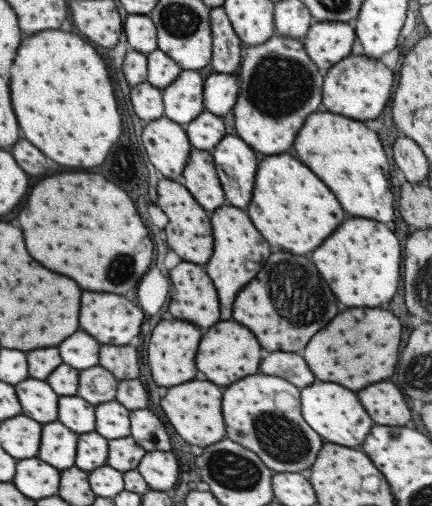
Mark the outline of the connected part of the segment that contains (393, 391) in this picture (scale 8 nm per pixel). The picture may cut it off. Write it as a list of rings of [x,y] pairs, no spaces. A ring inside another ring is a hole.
[[[376,382],[362,388],[356,396],[374,424],[402,426],[410,420],[408,406],[392,382]]]

